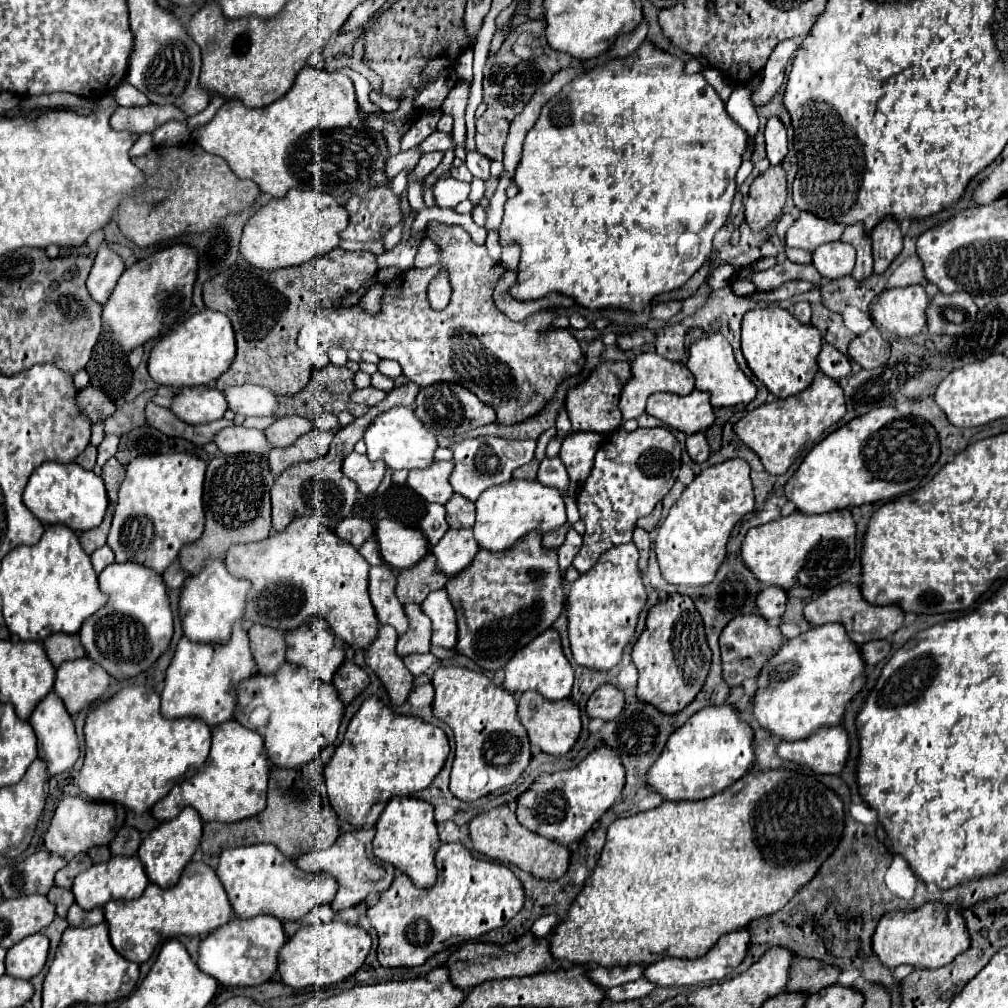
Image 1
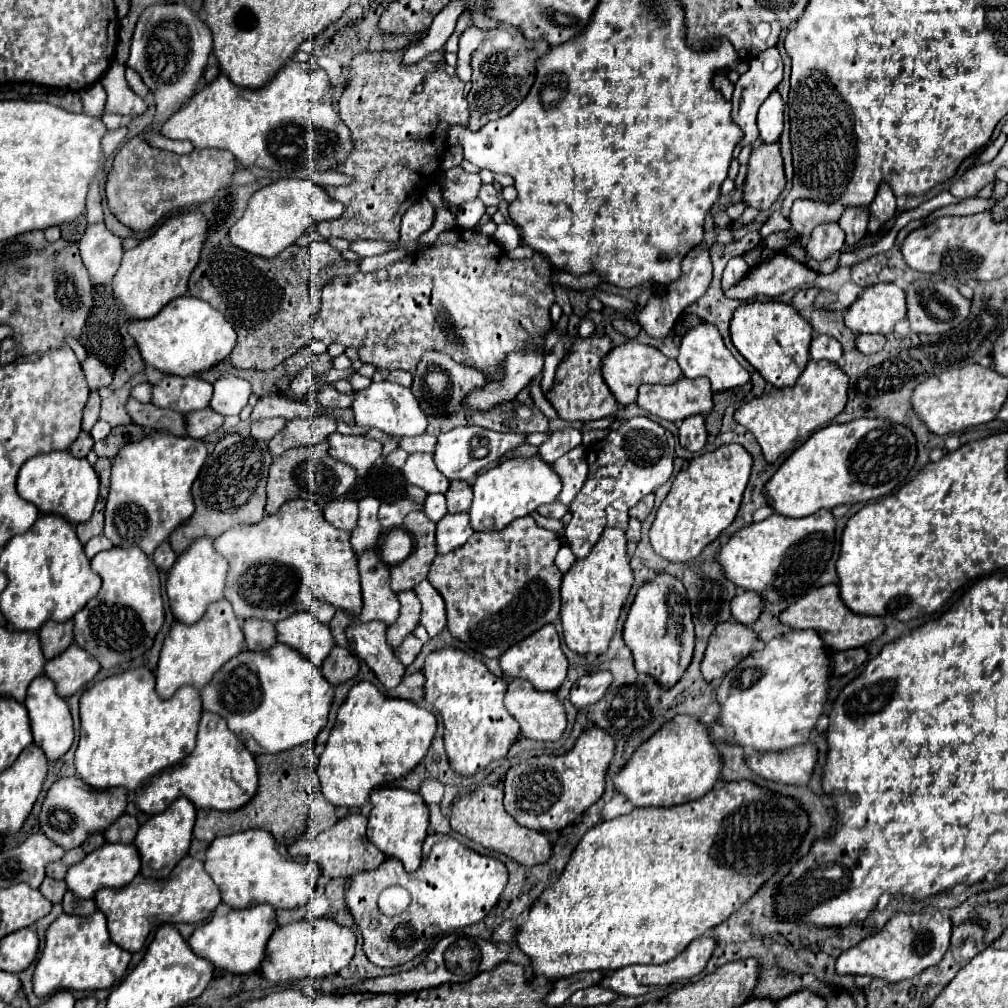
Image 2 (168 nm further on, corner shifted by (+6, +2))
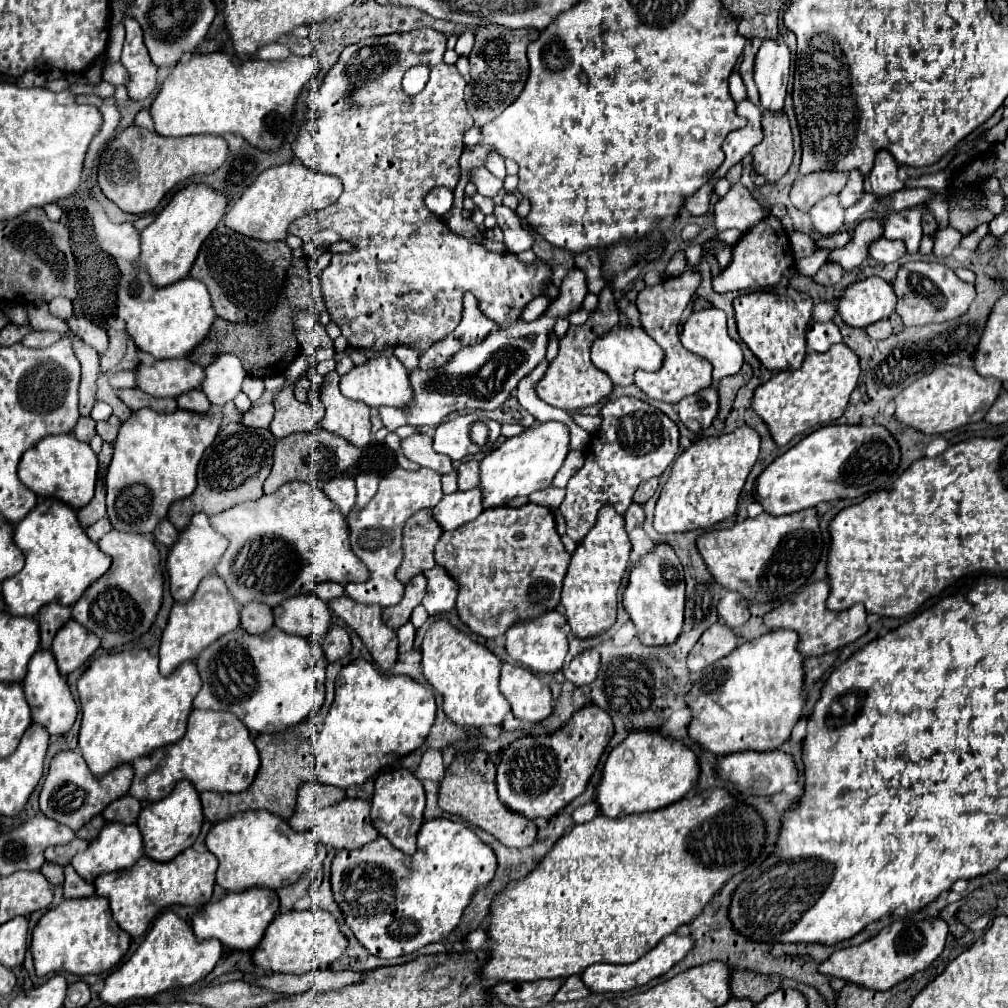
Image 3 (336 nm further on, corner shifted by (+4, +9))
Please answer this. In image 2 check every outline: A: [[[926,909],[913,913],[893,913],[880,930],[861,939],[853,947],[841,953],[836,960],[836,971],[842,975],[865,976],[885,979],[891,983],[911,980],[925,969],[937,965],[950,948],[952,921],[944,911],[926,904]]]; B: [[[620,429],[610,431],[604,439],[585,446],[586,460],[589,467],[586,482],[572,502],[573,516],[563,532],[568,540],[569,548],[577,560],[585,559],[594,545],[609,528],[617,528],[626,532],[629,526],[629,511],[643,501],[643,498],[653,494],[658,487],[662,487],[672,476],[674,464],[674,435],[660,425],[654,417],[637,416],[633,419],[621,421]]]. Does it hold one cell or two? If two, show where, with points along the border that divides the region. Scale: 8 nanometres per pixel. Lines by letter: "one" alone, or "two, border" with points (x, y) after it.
A: one
B: one

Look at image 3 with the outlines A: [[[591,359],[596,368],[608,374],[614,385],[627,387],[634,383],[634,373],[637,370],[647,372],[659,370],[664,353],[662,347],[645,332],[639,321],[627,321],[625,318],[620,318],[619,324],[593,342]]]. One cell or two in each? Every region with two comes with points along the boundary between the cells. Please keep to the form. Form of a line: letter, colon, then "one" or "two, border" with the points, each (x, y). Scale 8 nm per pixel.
A: one

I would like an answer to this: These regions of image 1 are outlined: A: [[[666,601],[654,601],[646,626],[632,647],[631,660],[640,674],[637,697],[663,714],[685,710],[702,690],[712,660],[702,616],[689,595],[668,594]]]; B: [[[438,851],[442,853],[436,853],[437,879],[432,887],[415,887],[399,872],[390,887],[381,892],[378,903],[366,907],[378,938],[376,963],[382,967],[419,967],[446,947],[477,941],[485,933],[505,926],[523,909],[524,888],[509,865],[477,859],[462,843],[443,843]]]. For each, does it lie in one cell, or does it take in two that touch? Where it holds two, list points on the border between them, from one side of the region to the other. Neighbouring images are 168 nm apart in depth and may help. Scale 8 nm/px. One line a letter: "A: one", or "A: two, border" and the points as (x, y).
A: one
B: one

